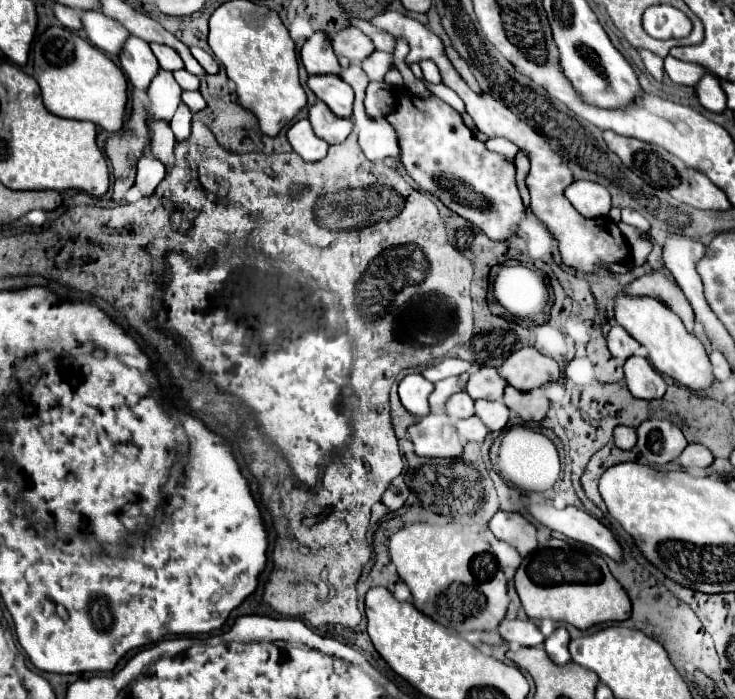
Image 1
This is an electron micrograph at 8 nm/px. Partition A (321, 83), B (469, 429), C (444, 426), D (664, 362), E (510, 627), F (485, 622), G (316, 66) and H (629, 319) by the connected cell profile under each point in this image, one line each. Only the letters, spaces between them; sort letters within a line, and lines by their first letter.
A
B
C
D H
E
F
G

